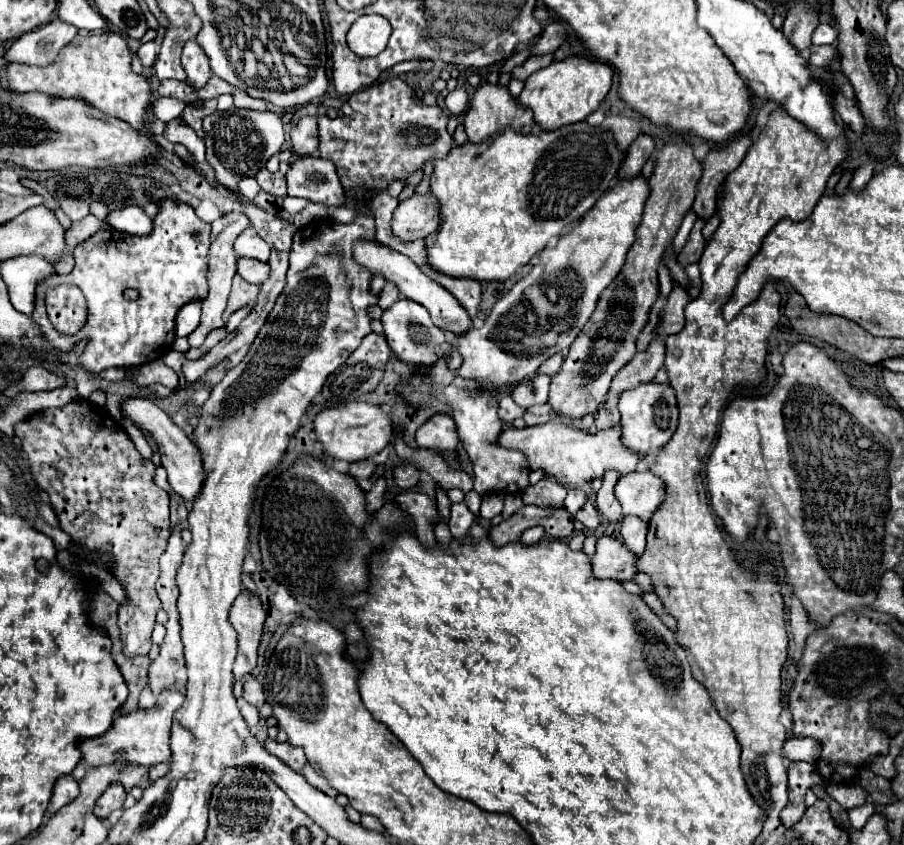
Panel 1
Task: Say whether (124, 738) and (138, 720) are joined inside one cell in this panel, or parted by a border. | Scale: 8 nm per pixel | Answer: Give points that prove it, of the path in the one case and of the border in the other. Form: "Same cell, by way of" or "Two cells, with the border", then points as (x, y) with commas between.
Same cell, by way of (137, 733)

